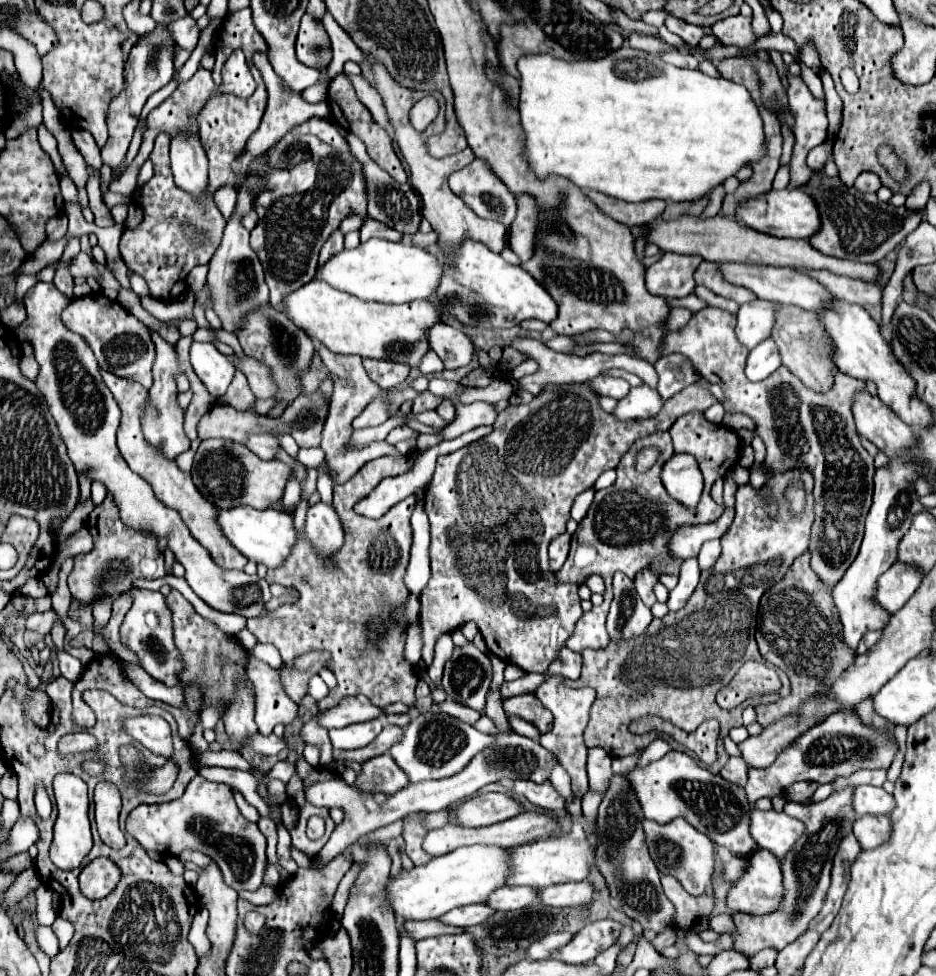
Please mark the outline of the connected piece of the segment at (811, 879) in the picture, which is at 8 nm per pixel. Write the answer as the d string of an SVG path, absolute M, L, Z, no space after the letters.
M840 789L832 793L828 799L812 805L802 803L790 803L786 801L784 813L790 817L796 817L804 823L802 837L794 843L794 847L786 853L786 857L780 859L782 875L784 875L784 897L782 907L778 911L754 917L746 913L734 913L734 949L744 953L746 957L754 957L762 949L776 949L782 951L786 945L794 943L800 935L806 933L810 921L820 913L824 907L824 899L830 887L830 869L834 861L834 853L844 837L844 833L852 831L852 821L856 819L856 813L852 813L852 789Z

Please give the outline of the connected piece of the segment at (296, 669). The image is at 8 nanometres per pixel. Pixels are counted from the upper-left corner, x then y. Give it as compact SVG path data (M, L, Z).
M306 653L306 655L296 657L292 667L288 667L288 665L280 667L278 675L280 675L280 681L282 681L284 693L292 701L300 703L302 697L306 695L308 679L312 675L316 675L322 667L326 667L326 659L328 659L328 653Z

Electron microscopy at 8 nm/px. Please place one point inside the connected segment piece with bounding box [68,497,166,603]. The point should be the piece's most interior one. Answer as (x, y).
(120, 555)

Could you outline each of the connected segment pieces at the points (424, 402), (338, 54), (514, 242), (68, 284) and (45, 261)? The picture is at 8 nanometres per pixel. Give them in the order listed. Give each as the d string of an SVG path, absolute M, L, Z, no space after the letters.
M422 391L422 393L418 393L418 397L414 399L412 411L414 411L414 413L422 413L422 411L428 411L428 409L436 409L442 401L444 401L442 397L432 395L430 391Z
M326 11L324 15L324 29L330 37L330 43L332 43L332 60L327 68L327 73L330 79L336 77L336 75L344 72L344 63L350 59L362 67L362 75L364 79L368 79L368 83L372 85L372 71L368 69L368 61L364 61L364 55L362 51L354 45L354 41L336 25L336 21L332 19L332 15Z
M520 197L518 215L510 225L508 247L520 257L520 261L528 261L532 257L532 237L536 235L536 205L528 201L528 197Z
M58 265L56 267L56 277L54 277L54 285L68 297L72 299L72 289L74 289L74 281L72 281L72 275L70 271L64 267L64 265Z
M64 237L62 241L56 241L56 243L50 243L50 241L42 243L42 245L36 249L36 261L28 261L28 265L24 265L24 273L38 273L40 269L52 265L52 261L58 261L58 259L62 257L62 251L64 251L64 241L66 241L66 237Z

